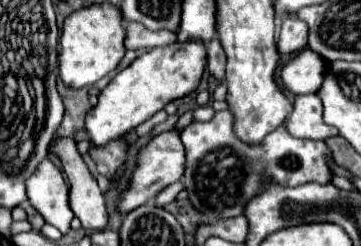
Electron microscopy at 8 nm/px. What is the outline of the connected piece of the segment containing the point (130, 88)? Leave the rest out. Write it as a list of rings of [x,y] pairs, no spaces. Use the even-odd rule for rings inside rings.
[[[200,40],[172,42],[158,46],[138,56],[128,68],[118,72],[114,80],[100,92],[98,104],[86,116],[86,128],[96,146],[106,146],[110,140],[124,136],[138,124],[146,122],[168,102],[180,100],[198,90],[202,74],[206,70],[206,46]]]

